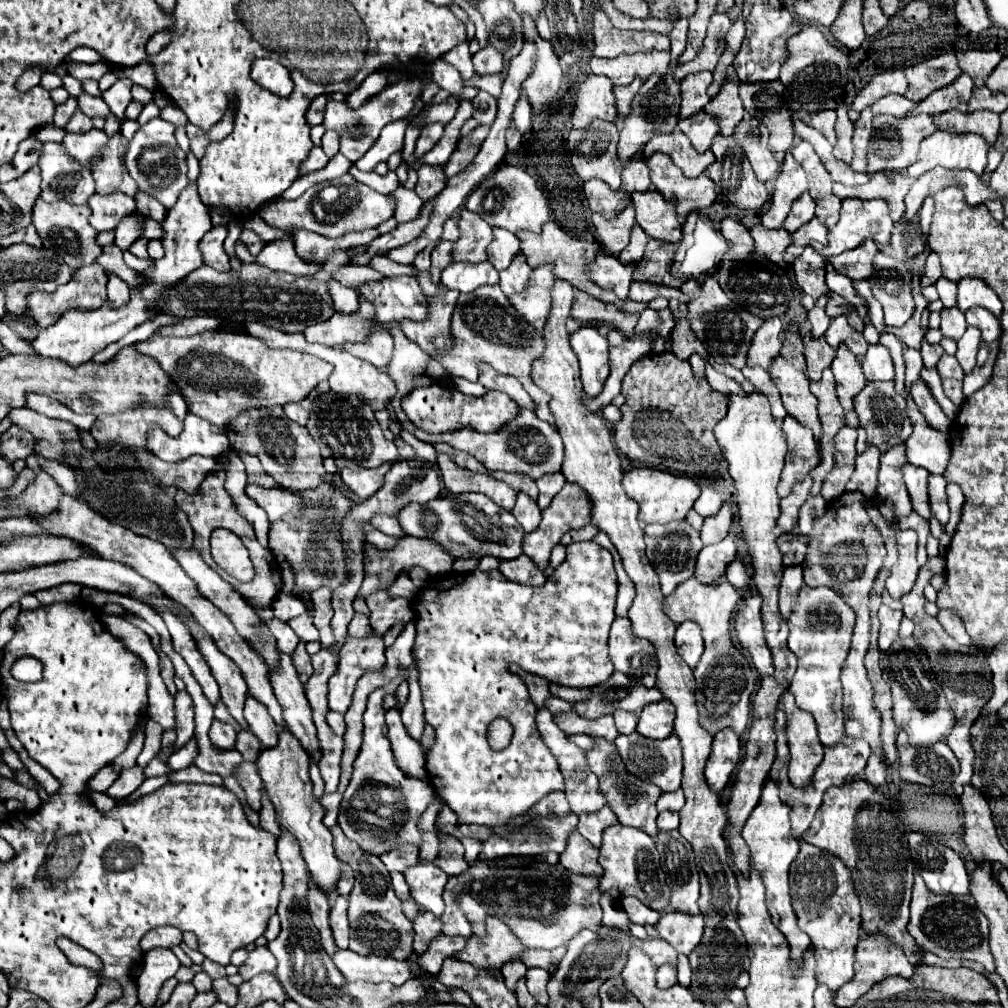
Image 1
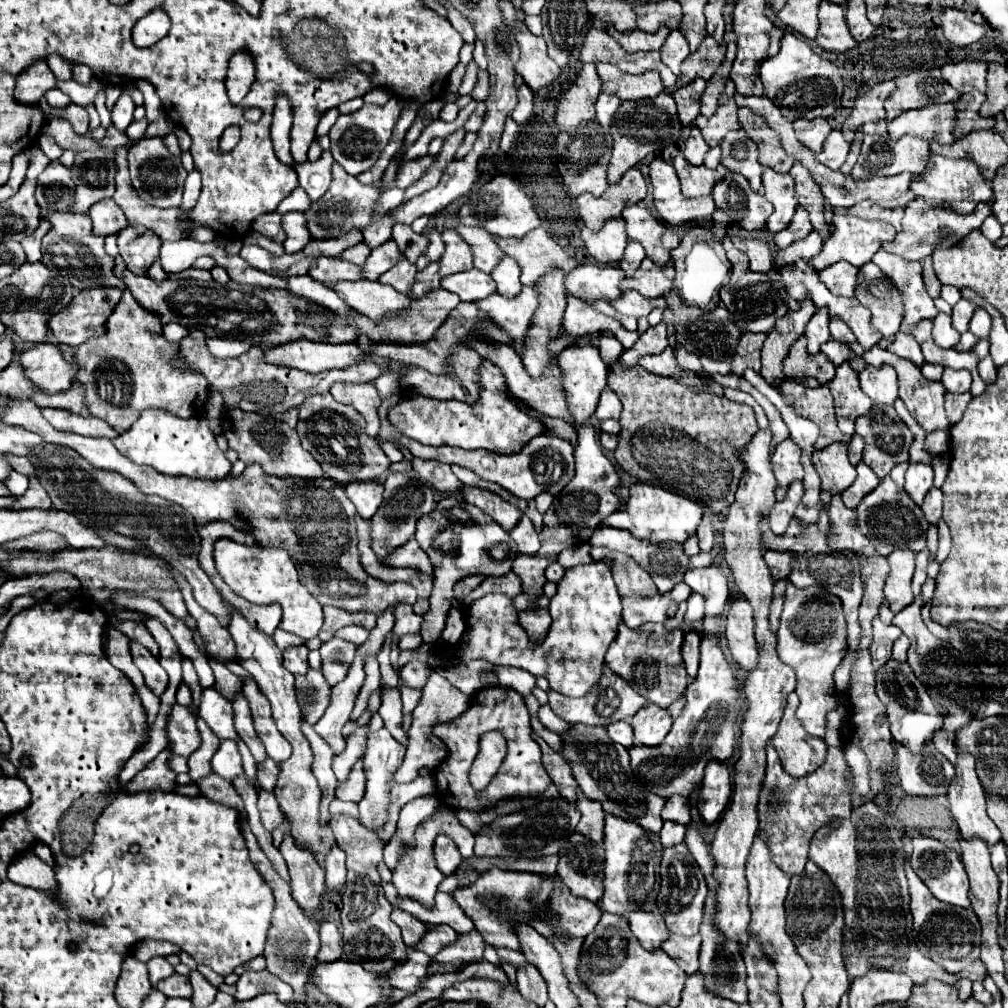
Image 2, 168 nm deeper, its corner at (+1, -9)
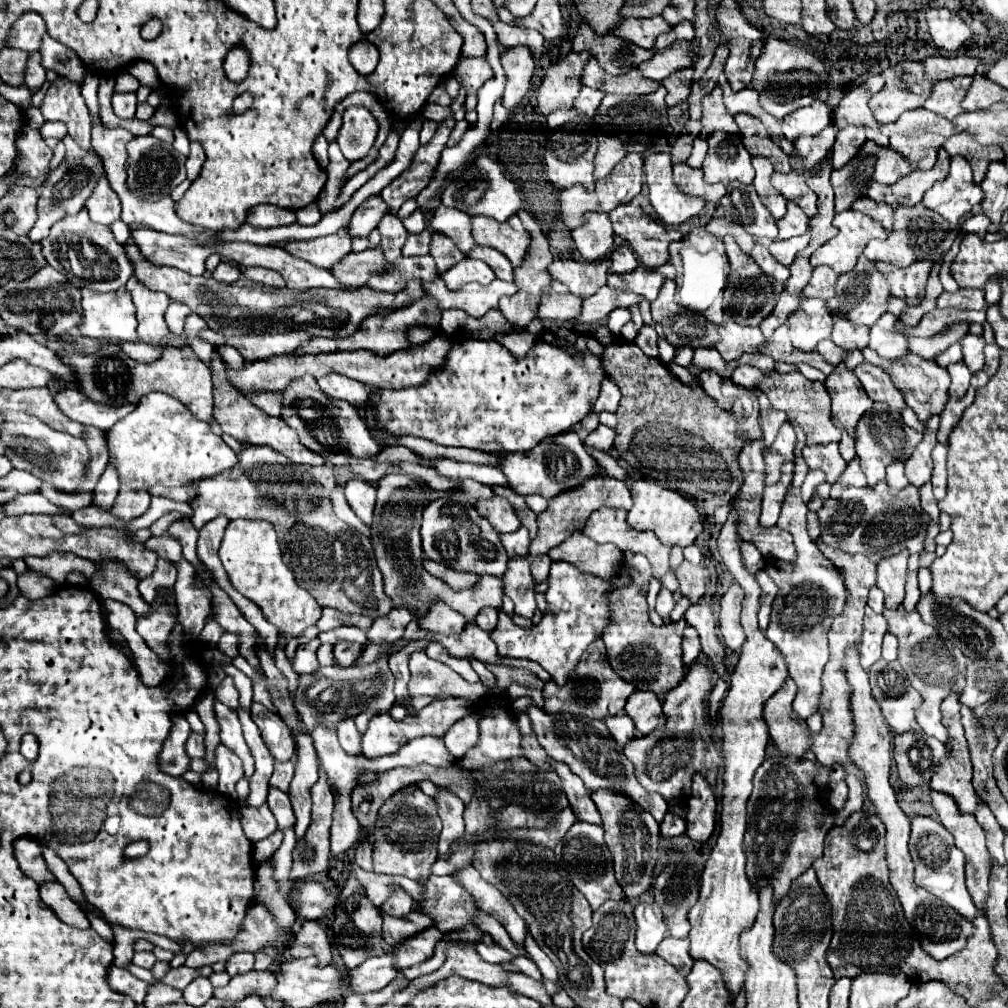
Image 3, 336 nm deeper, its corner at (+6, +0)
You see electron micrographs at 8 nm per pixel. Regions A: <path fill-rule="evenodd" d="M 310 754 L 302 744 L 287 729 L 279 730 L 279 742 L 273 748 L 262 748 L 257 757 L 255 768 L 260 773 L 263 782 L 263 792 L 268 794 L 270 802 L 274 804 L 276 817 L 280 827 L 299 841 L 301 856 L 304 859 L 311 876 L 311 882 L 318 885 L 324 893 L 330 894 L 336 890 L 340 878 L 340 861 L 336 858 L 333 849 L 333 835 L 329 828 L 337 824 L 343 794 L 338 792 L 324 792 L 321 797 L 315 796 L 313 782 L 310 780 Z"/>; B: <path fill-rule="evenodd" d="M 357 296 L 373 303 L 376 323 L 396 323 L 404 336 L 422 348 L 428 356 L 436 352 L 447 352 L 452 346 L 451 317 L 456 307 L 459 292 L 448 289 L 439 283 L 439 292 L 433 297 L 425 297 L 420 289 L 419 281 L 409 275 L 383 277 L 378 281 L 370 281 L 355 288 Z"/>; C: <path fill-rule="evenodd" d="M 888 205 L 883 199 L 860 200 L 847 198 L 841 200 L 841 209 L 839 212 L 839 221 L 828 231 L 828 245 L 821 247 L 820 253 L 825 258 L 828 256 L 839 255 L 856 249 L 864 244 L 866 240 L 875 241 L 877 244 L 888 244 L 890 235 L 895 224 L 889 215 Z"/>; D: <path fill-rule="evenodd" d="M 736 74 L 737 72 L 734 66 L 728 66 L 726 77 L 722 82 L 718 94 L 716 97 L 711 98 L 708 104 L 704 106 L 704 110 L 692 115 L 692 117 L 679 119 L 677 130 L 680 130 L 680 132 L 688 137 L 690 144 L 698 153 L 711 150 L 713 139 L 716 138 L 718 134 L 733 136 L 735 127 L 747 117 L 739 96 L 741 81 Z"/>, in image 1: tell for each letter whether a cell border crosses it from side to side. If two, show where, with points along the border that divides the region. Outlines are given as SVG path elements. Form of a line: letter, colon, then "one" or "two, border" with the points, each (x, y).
A: two, border (319, 797), (319, 802), (325, 809), (322, 822), (328, 828)
B: two, border (427, 297), (427, 313), (421, 320), (400, 319), (395, 322)
C: one
D: two, border (704, 110), (715, 119), (719, 133)

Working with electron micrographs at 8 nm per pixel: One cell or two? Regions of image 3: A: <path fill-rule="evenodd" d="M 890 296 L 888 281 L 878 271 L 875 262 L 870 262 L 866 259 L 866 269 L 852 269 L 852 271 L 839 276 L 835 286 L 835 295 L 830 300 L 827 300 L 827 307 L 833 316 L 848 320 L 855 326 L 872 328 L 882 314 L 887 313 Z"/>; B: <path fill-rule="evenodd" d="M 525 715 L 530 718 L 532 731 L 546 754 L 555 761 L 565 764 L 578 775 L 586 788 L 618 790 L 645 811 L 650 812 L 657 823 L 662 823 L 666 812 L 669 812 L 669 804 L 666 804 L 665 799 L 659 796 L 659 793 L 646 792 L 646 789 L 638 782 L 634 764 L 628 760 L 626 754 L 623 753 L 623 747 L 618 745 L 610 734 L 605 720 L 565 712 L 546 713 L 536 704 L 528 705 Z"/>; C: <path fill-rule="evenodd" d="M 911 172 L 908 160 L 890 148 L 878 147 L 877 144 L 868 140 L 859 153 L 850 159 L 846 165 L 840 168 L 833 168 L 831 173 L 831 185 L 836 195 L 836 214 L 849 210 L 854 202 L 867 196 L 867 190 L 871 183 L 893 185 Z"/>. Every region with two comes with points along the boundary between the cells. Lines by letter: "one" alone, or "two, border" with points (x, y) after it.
A: one
B: one
C: one

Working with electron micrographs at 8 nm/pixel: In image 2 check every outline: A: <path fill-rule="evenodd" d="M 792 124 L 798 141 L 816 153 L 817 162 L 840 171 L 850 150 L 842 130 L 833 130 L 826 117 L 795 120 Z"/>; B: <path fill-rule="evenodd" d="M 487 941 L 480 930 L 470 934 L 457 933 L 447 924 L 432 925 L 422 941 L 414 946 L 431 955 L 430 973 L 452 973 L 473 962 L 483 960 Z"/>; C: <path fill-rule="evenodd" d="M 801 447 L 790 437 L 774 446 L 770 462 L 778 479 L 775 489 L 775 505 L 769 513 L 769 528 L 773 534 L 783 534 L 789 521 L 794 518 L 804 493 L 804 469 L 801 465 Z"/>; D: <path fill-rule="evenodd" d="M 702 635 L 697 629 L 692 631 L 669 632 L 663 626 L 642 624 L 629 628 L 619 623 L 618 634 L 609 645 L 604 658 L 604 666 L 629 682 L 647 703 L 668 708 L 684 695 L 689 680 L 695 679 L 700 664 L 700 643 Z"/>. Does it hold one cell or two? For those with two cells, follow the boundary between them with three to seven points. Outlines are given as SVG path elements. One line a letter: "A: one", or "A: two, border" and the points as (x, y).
A: two, border (832, 129), (824, 139), (822, 149), (816, 153)
B: two, border (460, 935), (455, 941), (441, 949), (433, 958)
C: two, border (801, 481), (793, 481), (788, 486), (785, 496), (776, 501)
D: two, border (685, 632), (680, 645), (680, 653), (688, 677)

